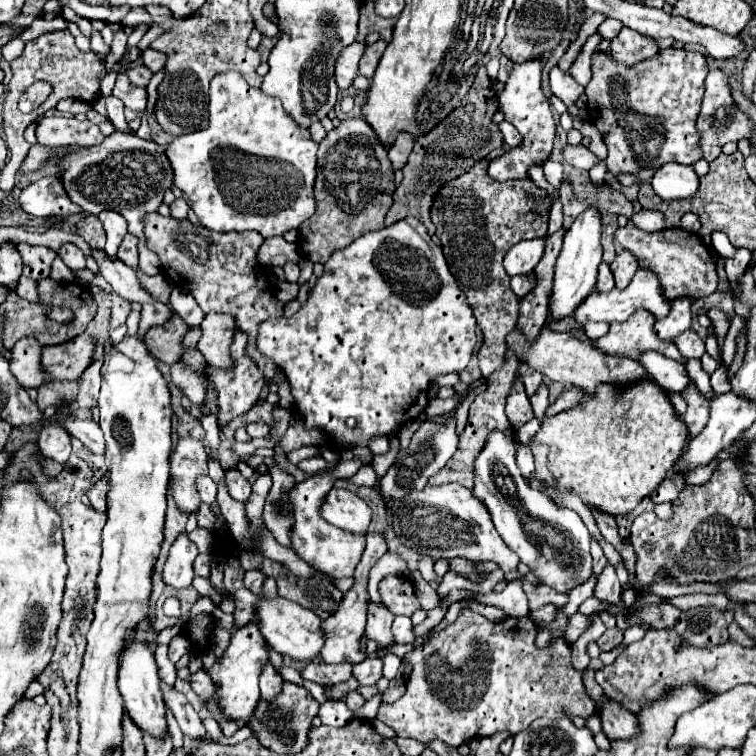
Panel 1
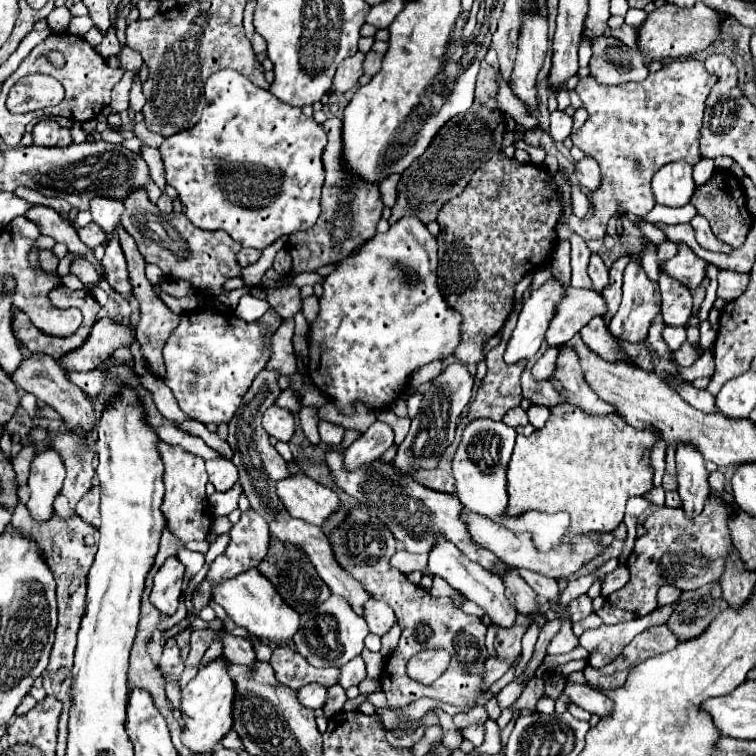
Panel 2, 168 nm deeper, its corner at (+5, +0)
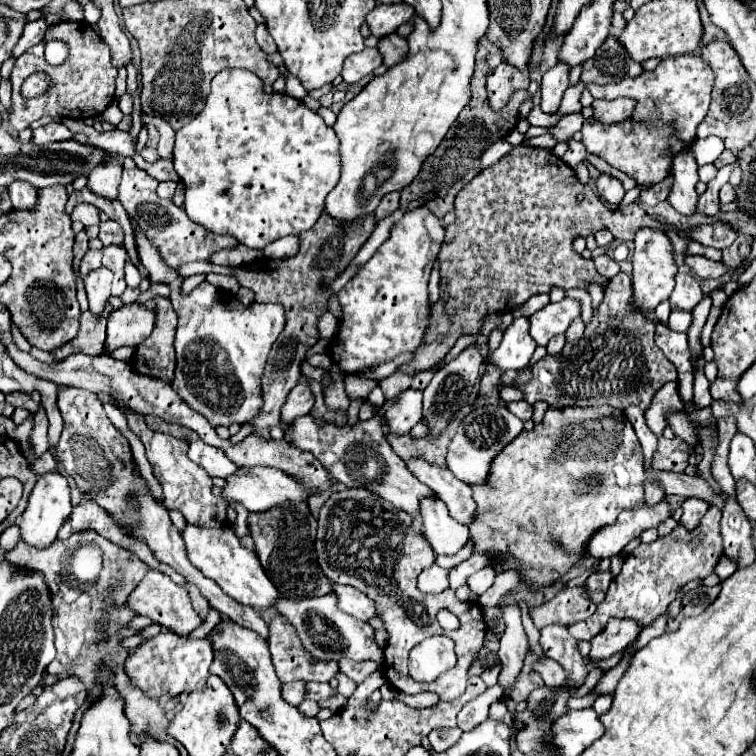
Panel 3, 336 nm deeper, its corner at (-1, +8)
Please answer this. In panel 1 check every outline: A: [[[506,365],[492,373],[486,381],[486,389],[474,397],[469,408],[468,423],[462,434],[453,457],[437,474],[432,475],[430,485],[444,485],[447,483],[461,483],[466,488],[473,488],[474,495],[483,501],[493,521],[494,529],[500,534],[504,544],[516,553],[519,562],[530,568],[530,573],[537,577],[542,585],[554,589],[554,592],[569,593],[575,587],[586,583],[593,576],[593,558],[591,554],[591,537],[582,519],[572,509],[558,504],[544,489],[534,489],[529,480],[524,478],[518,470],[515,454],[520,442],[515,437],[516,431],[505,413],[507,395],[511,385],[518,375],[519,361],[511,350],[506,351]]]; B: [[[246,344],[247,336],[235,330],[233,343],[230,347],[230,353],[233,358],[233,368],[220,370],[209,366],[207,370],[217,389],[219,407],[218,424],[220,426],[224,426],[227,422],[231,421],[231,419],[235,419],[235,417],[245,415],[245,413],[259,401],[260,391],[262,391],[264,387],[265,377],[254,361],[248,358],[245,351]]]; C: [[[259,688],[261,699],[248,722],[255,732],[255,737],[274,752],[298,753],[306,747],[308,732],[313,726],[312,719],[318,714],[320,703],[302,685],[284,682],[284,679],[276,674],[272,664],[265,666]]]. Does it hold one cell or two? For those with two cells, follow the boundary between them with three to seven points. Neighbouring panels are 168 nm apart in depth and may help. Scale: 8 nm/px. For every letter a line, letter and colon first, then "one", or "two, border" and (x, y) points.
A: two, border (514, 437), (501, 431), (493, 431), (486, 438), (484, 447), (474, 461), (473, 487)
B: one
C: two, border (285, 682), (281, 691), (275, 697), (269, 700), (261, 698)

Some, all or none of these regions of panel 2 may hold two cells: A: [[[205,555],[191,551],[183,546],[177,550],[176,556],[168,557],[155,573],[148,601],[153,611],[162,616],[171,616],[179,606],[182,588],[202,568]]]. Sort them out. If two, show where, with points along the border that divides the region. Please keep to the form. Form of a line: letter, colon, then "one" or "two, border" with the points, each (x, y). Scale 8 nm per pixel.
A: two, border (176, 555), (183, 564), (182, 582), (184, 585)

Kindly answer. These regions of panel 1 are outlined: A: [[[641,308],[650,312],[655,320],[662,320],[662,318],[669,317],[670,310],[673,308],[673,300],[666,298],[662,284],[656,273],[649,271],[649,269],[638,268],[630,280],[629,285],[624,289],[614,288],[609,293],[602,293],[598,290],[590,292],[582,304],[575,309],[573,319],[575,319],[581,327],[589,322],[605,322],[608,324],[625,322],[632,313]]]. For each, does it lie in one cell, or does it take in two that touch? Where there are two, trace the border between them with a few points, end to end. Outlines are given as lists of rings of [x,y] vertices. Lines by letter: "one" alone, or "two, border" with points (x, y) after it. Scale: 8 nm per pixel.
A: one

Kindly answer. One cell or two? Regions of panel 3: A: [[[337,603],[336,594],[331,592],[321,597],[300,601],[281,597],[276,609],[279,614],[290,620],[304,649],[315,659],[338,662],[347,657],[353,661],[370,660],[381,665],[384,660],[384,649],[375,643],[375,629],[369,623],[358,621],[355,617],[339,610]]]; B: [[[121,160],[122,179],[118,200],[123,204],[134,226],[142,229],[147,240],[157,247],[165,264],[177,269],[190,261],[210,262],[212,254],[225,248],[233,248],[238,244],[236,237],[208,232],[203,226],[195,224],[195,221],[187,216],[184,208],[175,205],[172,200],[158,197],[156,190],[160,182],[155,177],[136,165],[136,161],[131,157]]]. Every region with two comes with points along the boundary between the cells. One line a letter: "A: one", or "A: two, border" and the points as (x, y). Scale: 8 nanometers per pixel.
A: one
B: one

